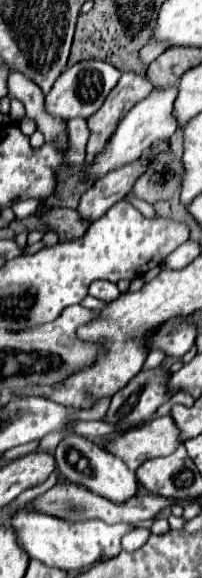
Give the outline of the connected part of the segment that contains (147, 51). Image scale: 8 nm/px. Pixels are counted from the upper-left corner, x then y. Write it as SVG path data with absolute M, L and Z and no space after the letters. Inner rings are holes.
M158 43L158 45L146 45L146 47L140 49L140 61L142 61L144 65L148 65L148 63L154 61L164 49L166 49L164 43Z

